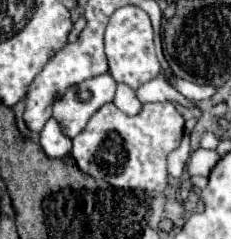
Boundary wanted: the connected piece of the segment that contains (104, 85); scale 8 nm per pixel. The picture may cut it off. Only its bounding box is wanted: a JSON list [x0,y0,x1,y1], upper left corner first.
[52,73,116,137]

